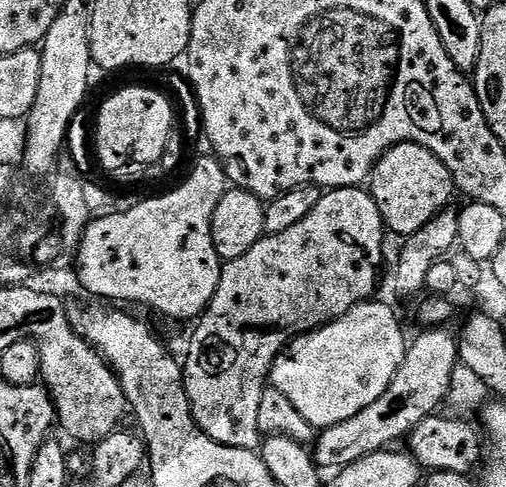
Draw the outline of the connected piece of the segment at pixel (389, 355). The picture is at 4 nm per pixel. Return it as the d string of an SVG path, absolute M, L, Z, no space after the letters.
M377 302L357 303L339 318L321 324L316 331L298 335L273 363L271 386L283 393L283 397L287 397L287 401L299 409L299 413L314 429L339 425L339 421L347 421L347 417L355 417L355 413L367 409L371 401L379 401L379 397L387 393L387 385L391 385L399 365L403 365L407 338L401 332L401 323L393 312L396 310L388 302Z

